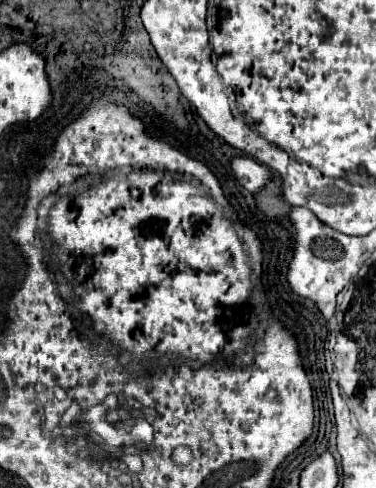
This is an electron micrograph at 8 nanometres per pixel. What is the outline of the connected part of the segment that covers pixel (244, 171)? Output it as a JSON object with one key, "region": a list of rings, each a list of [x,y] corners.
{"region":[[[248,155],[232,157],[230,167],[232,167],[238,183],[242,187],[246,187],[250,193],[258,193],[270,179],[270,171]]]}

